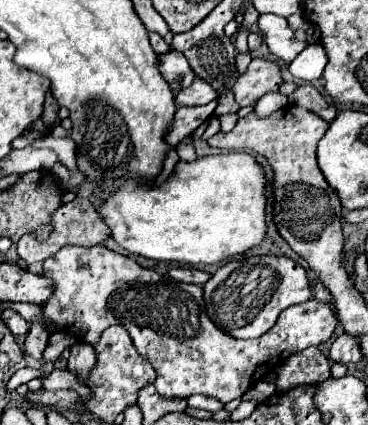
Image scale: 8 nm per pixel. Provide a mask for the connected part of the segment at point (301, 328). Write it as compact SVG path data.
M102 244L94 248L64 246L60 252L56 252L52 258L44 262L44 276L56 282L54 296L42 306L44 320L54 322L56 328L72 332L88 344L96 344L100 334L108 326L122 324L128 330L140 356L146 358L154 366L158 374L156 388L158 388L158 394L164 398L190 398L194 394L204 394L208 398L220 400L222 404L234 398L242 398L242 394L250 386L254 386L262 376L266 376L266 362L268 362L268 368L274 368L284 358L308 346L320 346L328 342L338 324L334 316L334 306L330 302L308 300L300 306L292 306L292 310L284 310L284 314L280 314L280 318L276 320L276 326L272 326L268 334L256 340L234 340L226 332L218 330L212 324L212 320L206 316L200 286L168 280L156 274L154 270L142 268L134 258L116 254Z

